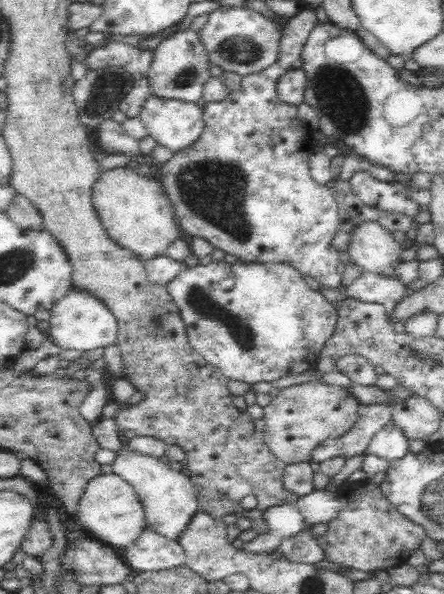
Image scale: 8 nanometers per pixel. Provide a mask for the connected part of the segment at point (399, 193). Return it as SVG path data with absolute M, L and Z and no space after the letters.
M356 170L349 180L352 191L366 204L380 210L396 211L415 218L421 207L408 198L413 186L402 183L386 183L373 178L366 170Z

